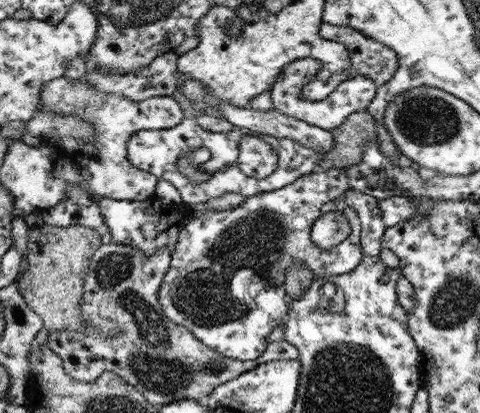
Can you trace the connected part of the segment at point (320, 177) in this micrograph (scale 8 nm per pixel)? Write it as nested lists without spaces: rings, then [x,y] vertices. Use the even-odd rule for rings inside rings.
[[[332,168],[326,171],[318,170],[308,173],[307,175],[302,175],[293,183],[275,191],[268,191],[257,195],[253,194],[251,197],[246,197],[243,200],[243,203],[235,208],[220,209],[215,203],[213,207],[205,208],[201,216],[191,219],[189,223],[179,231],[177,247],[175,247],[175,251],[171,256],[170,269],[165,275],[163,283],[161,283],[158,291],[158,302],[160,303],[161,309],[171,321],[186,327],[200,343],[207,345],[211,351],[241,361],[254,360],[256,357],[259,357],[259,355],[265,352],[265,349],[268,347],[267,336],[273,334],[272,331],[280,323],[281,317],[288,312],[286,302],[287,297],[283,289],[285,284],[285,274],[287,274],[287,270],[291,268],[291,263],[303,263],[303,266],[307,266],[307,268],[313,270],[313,273],[317,278],[337,276],[338,274],[353,271],[357,265],[360,265],[360,261],[363,259],[360,243],[360,219],[355,208],[351,207],[351,205],[347,205],[344,193],[348,189],[350,189],[350,185],[346,174],[346,168]],[[331,211],[337,211],[340,212],[341,215],[345,215],[345,219],[349,221],[349,226],[351,226],[351,234],[347,237],[345,242],[331,248],[331,250],[321,250],[321,248],[317,248],[317,245],[313,244],[313,240],[311,240],[311,231],[313,231],[313,225],[316,223],[317,219],[323,217],[325,214],[331,213]]]

